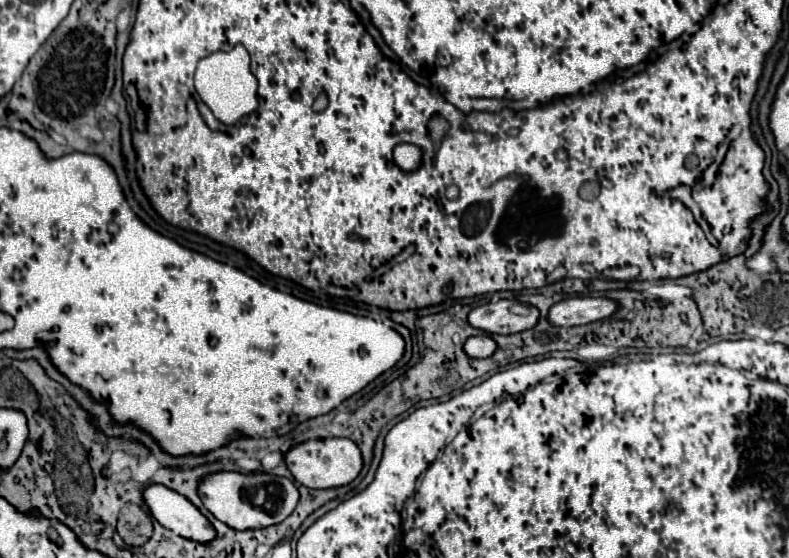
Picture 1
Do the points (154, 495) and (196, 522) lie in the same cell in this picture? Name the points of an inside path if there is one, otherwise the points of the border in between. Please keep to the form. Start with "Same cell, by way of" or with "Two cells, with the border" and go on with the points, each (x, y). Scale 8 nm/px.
Same cell, by way of (174, 509)

